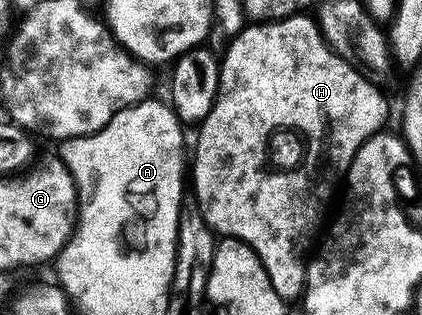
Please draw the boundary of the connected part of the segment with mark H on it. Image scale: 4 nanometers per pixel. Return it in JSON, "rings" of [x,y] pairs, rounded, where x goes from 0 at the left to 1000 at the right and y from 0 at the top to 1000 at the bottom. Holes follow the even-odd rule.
{"rings":[[[727,51],[671,57],[656,76],[659,92],[673,95],[671,121],[680,130],[673,146],[661,121],[642,133],[642,105],[656,95],[649,70],[578,79],[545,124],[540,146],[547,149],[524,184],[519,295],[469,403],[472,441],[462,451],[457,629],[481,695],[512,746],[559,756],[597,781],[637,873],[649,873],[652,857],[671,870],[720,867],[718,765],[727,743],[718,730],[746,730],[756,717],[756,616],[746,606],[765,565],[756,527],[773,514],[806,514],[813,533],[829,527],[855,457],[900,422],[917,375],[908,340],[915,305],[898,298],[896,279],[870,260],[860,235],[841,248],[851,276],[832,273],[834,200],[806,184],[775,143],[744,54],[718,54]],[[566,235],[576,235],[576,311],[557,311]]]}

